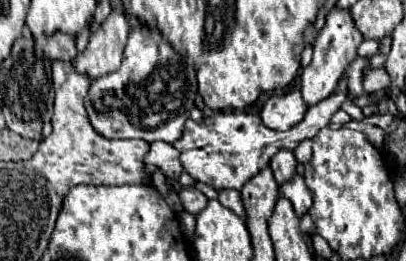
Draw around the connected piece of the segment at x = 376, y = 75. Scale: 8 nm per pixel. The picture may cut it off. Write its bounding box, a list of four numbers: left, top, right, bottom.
[363,68,389,94]

